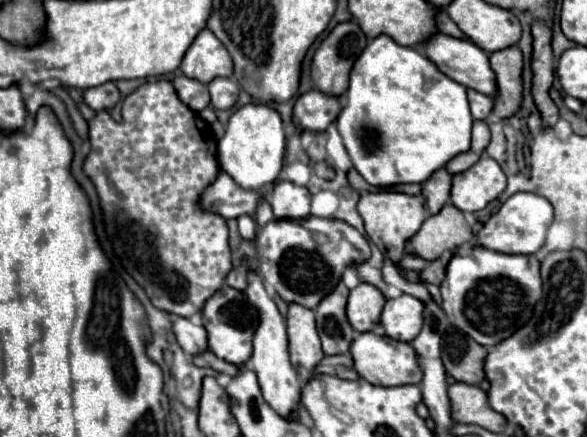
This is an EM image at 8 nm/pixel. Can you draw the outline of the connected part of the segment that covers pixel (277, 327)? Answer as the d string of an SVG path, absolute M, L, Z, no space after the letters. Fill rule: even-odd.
M256 271L248 273L248 289L244 291L250 299L250 303L260 311L260 327L256 329L254 335L254 353L252 353L252 371L258 375L264 399L268 401L268 405L282 415L284 419L288 419L292 413L302 415L304 407L302 407L302 383L298 379L298 373L294 371L290 357L288 357L288 339L286 339L286 325L282 321L282 315L278 313L274 301L268 297L262 279Z

